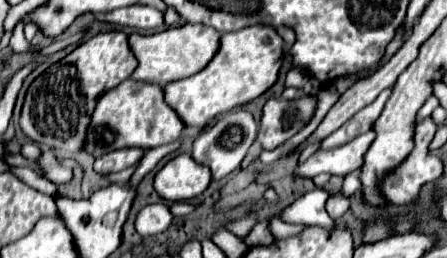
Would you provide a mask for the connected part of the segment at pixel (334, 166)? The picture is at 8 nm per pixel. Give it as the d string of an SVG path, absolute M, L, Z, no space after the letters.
M369 130L337 148L317 150L307 162L297 166L297 174L301 178L315 178L317 174L347 176L353 170L361 168L363 154L369 150L373 138L375 138L375 132Z

